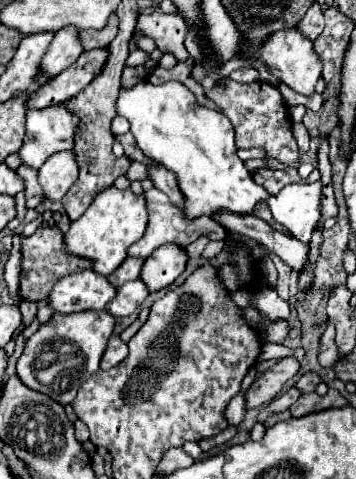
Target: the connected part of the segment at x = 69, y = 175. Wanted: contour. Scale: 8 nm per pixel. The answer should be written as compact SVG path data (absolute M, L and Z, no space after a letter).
M71 150L53 154L41 168L39 168L39 184L45 190L49 200L61 200L63 194L71 188L77 180L79 168L75 164L75 154Z

